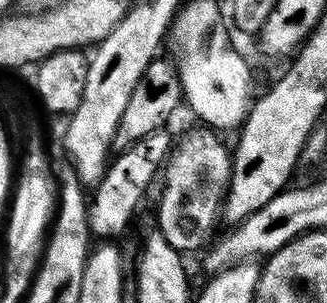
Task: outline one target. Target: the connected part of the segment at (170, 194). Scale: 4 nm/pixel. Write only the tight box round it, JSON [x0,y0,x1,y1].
[157,126,231,253]

